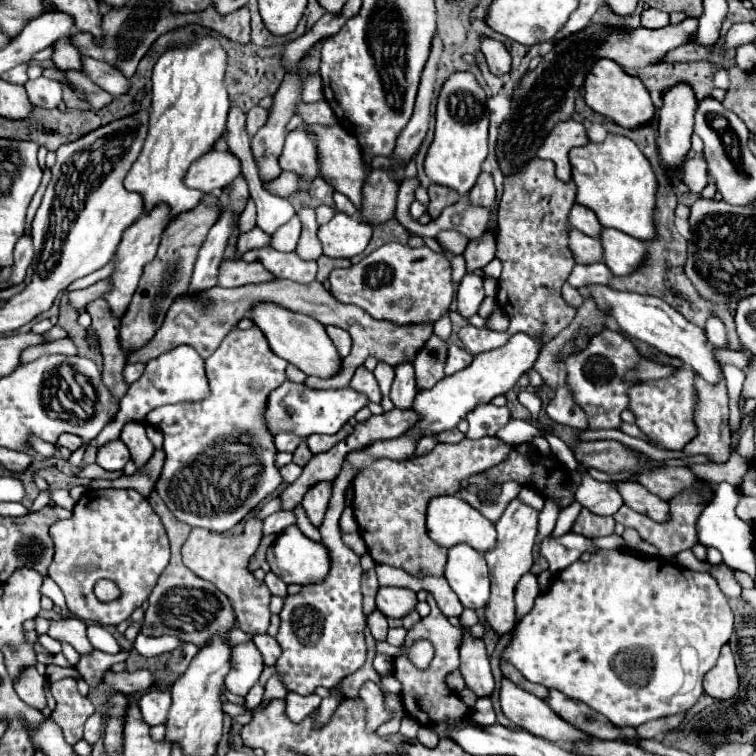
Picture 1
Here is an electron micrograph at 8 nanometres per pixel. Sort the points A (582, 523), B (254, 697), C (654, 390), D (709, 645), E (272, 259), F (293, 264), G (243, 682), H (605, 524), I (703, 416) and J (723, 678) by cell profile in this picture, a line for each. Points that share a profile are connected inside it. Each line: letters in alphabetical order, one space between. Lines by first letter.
A H
B
C
D
E F
G
I
J

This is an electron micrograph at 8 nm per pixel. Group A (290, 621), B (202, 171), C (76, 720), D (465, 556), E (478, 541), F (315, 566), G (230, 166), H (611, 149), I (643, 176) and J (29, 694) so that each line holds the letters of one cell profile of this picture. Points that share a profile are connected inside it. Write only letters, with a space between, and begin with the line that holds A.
A
B G
C
D
E
F
H I
J

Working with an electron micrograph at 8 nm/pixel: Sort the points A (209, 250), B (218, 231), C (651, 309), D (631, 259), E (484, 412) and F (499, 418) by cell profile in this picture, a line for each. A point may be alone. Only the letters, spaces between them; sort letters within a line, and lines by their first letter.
A B
C
D
E F

